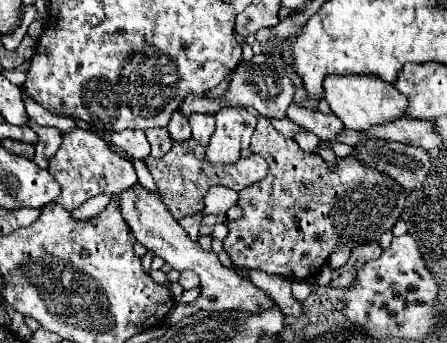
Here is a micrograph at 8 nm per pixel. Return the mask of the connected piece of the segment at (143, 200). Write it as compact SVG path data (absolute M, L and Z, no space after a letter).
M136 184L128 190L124 190L118 196L118 202L122 208L122 218L126 220L134 238L142 246L146 246L150 252L154 252L154 256L164 258L174 270L196 272L200 276L200 286L206 288L206 296L198 296L191 304L175 303L164 319L165 324L173 326L199 310L246 310L246 312L254 314L260 306L264 306L264 308L272 306L272 298L266 296L258 286L240 278L234 270L222 266L214 252L204 252L198 242L192 242L188 238L188 234L180 228L180 224L172 218L172 214L168 212L168 208L164 206L164 202L160 200L160 196L156 192L150 192L142 184Z

